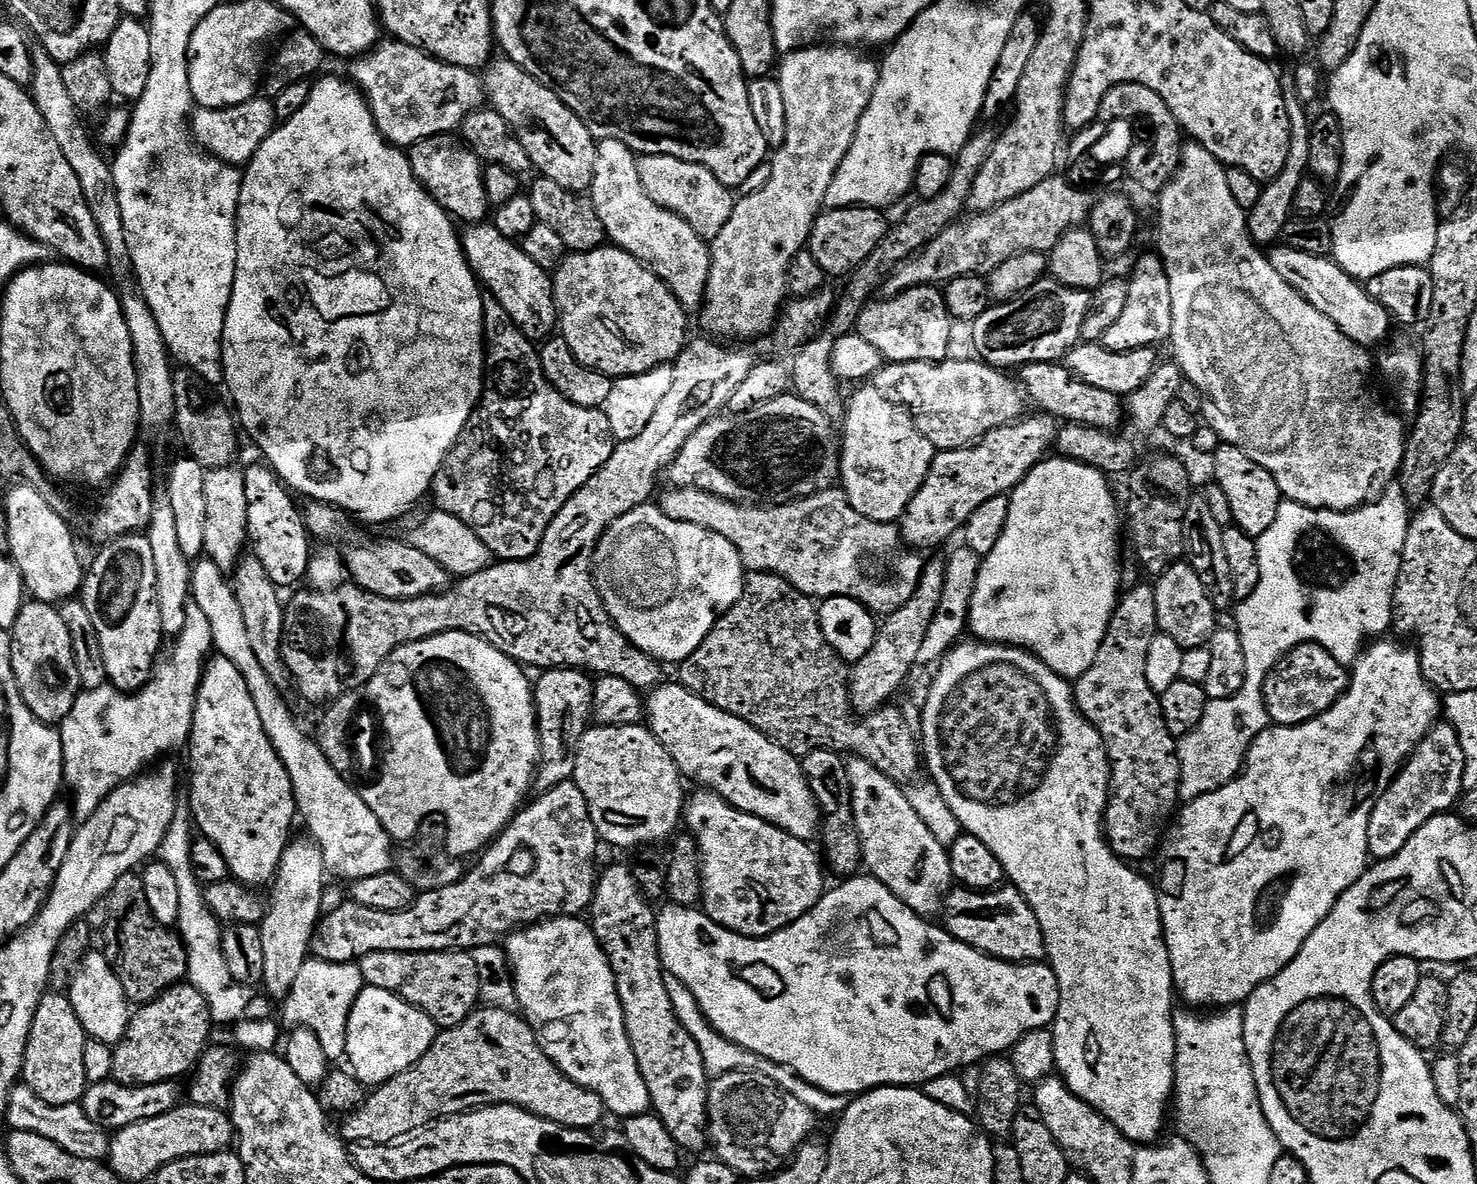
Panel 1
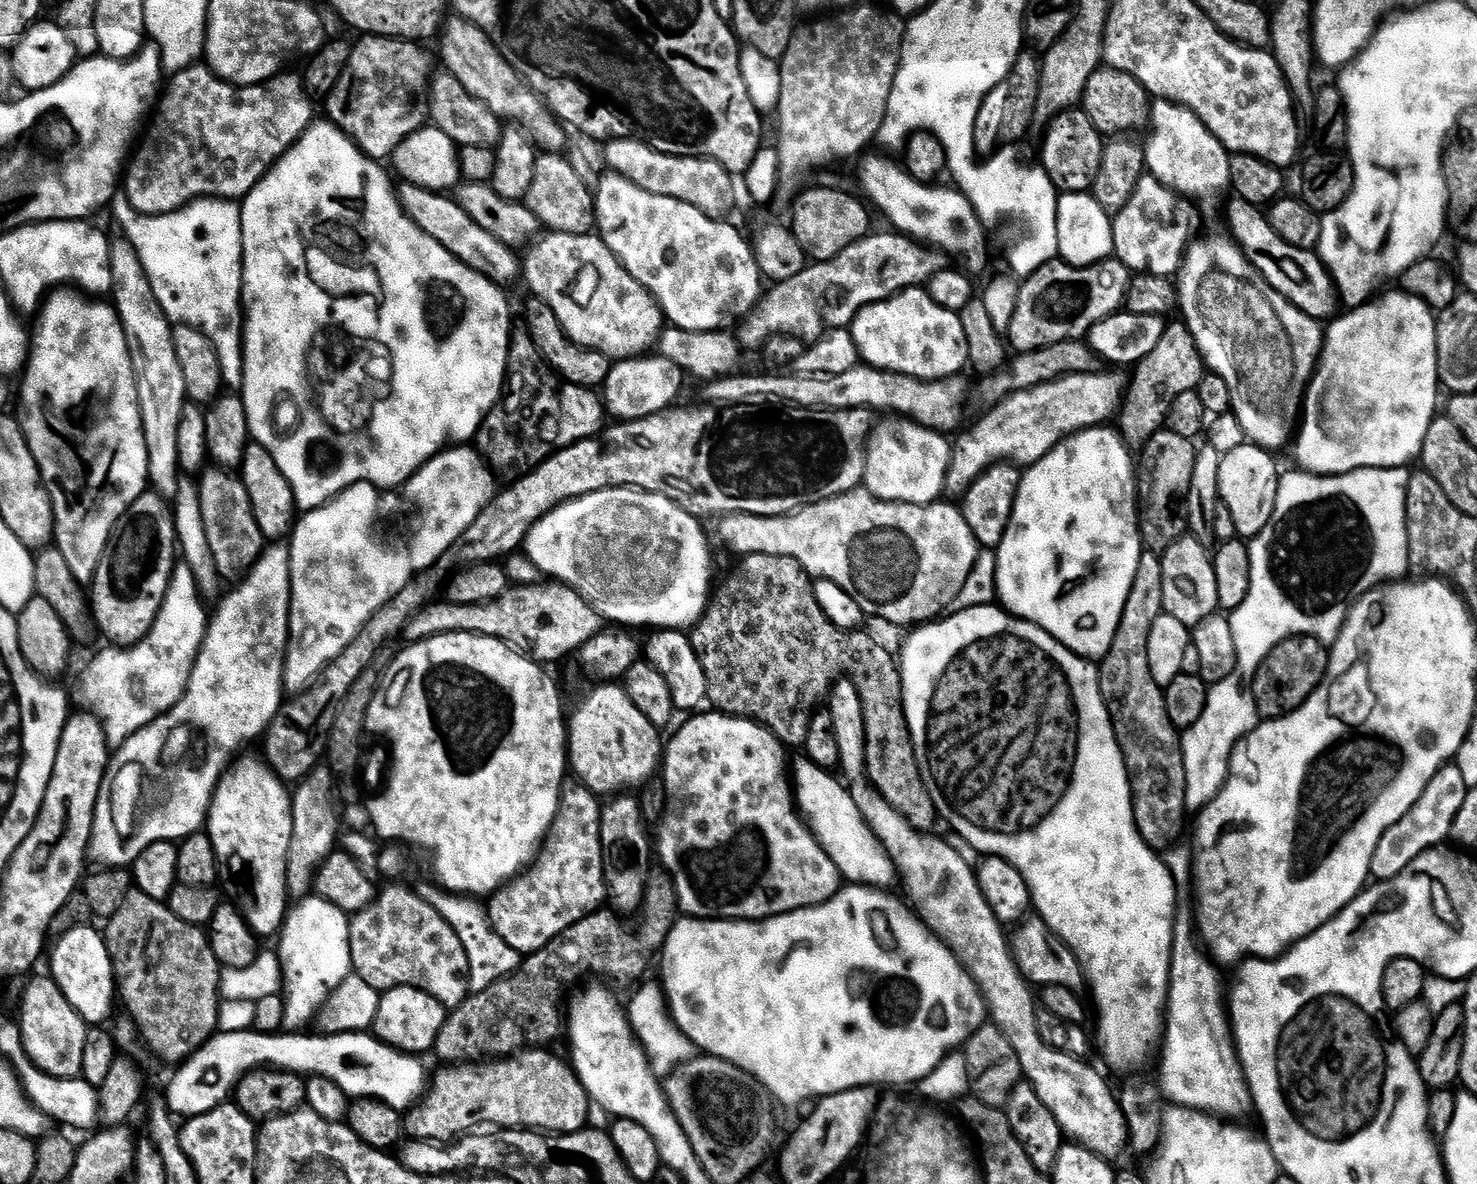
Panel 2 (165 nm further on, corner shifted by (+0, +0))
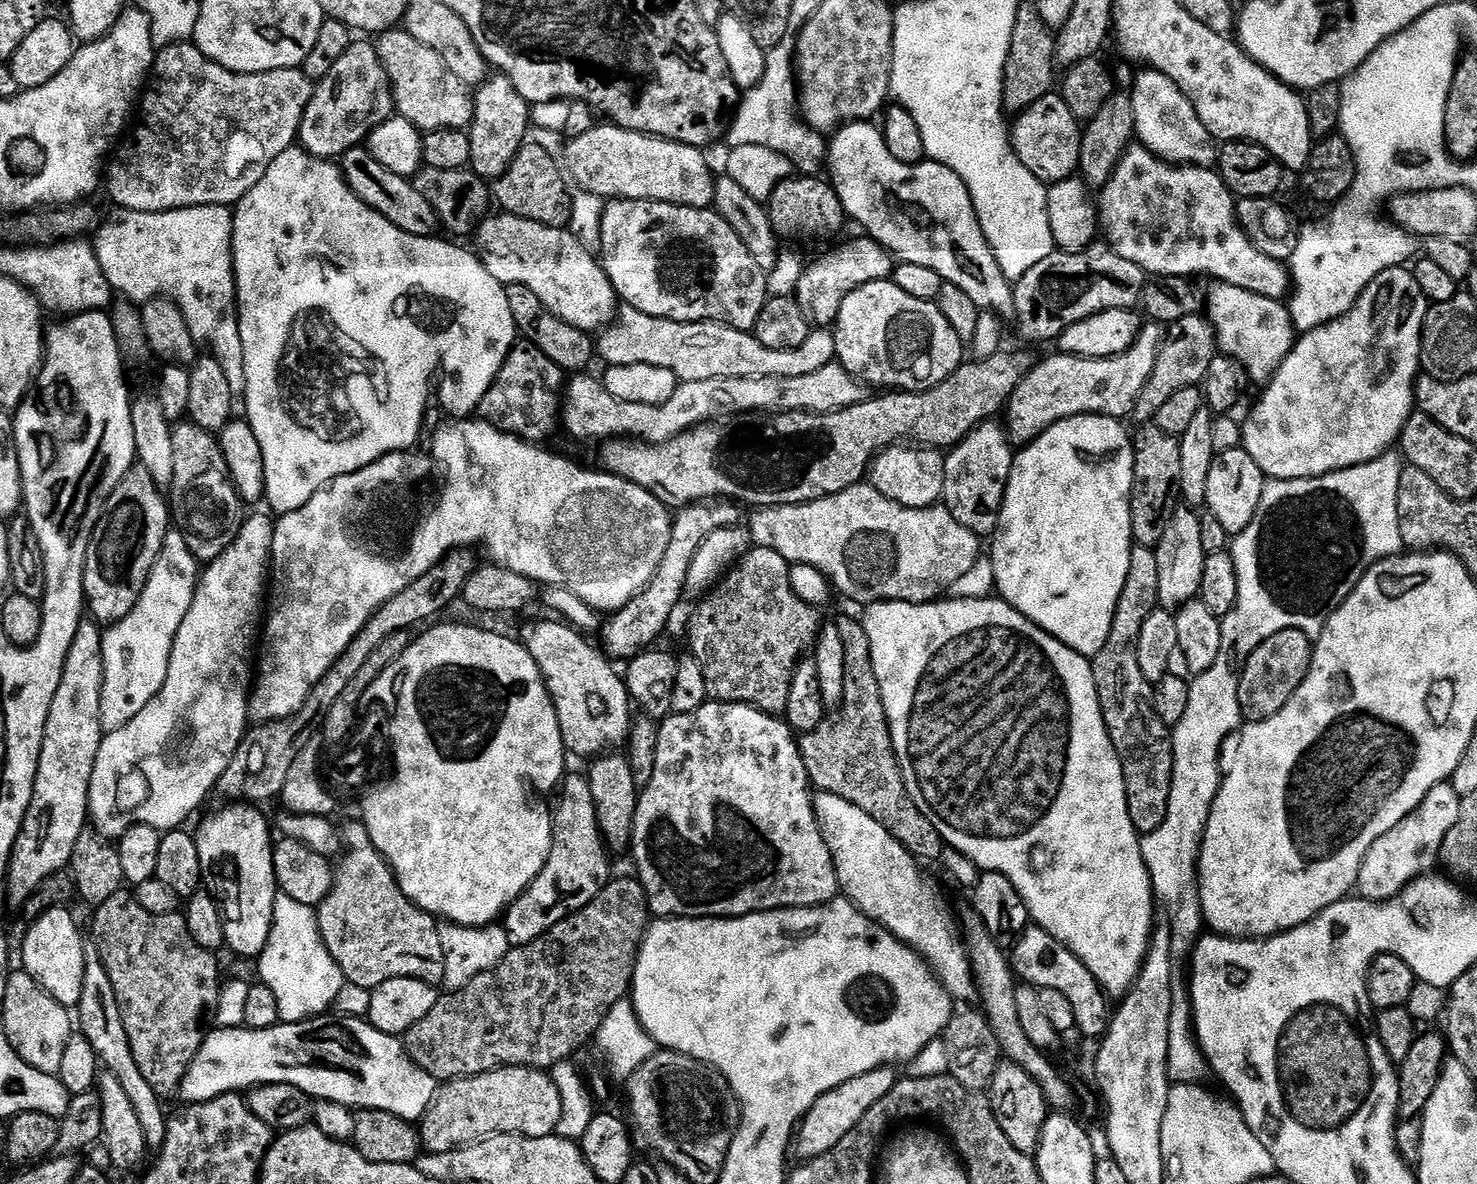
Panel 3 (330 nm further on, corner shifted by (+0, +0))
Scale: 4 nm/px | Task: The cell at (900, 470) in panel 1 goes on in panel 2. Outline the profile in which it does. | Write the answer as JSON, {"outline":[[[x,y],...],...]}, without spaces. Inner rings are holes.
{"outline":[[[888,418],[885,424],[877,423],[873,427],[872,435],[869,436],[864,454],[864,478],[862,481],[863,487],[867,488],[869,492],[878,500],[887,500],[890,504],[934,504],[941,499],[944,492],[944,483],[948,477],[948,467],[952,461],[952,453],[954,451],[953,445],[948,445],[949,437],[947,435],[933,432],[931,428],[924,428],[916,421],[907,418]]]}

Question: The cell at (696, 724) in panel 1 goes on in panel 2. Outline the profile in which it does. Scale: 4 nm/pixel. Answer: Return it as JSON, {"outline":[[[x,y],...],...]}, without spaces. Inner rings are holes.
{"outline":[[[801,758],[793,768],[791,765],[790,772],[796,775],[795,803],[808,827],[812,829],[813,836],[826,850],[834,866],[838,866],[841,877],[856,886],[872,886],[873,872],[878,877],[875,887],[881,890],[891,889],[891,884],[898,880],[897,870],[884,853],[884,847],[878,838],[868,829],[858,806],[854,806],[854,798],[847,787],[807,758]]]}

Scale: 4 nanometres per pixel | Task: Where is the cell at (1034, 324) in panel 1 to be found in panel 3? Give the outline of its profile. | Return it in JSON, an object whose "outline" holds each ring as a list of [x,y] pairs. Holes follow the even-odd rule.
{"outline":[[[1093,242],[1079,251],[1053,250],[1046,258],[1042,258],[1042,262],[1038,262],[1038,266],[1026,270],[1026,274],[1015,281],[1012,289],[1016,307],[1014,321],[1028,340],[1055,341],[1066,329],[1074,326],[1074,322],[1082,322],[1082,318],[1090,318],[1111,308],[1135,309],[1141,303],[1145,283],[1144,269],[1122,258],[1122,254],[1114,251],[1107,242]]]}

